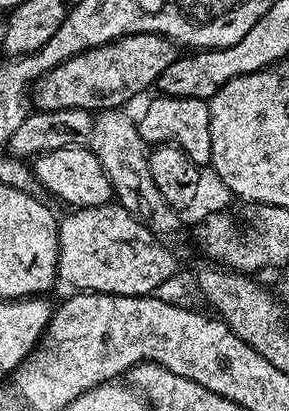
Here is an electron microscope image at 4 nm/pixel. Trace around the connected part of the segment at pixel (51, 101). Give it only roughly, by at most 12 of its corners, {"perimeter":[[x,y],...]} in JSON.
{"perimeter":[[142,32],[61,62],[34,81],[40,112],[122,109],[173,63]]}

